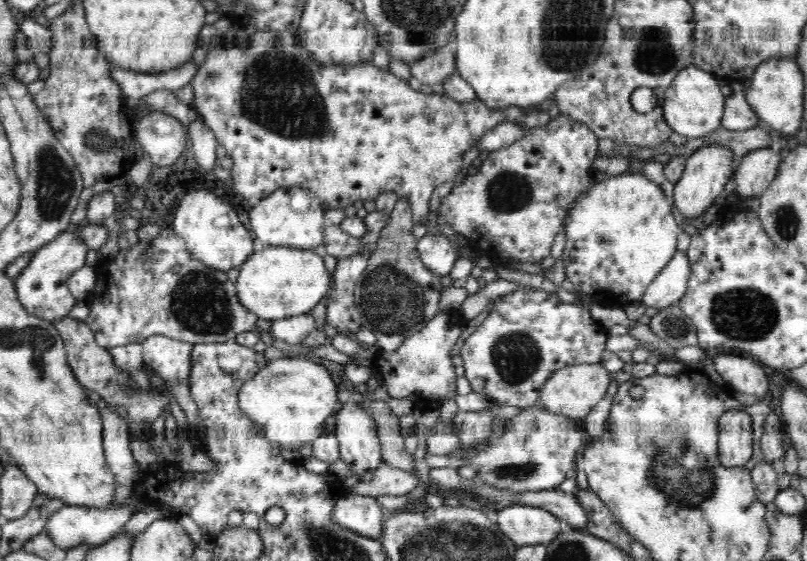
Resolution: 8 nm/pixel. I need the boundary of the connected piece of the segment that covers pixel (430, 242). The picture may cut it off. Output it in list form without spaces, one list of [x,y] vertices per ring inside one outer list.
[[[440,233],[424,235],[418,240],[417,249],[424,266],[438,275],[446,276],[457,259],[452,243]]]

